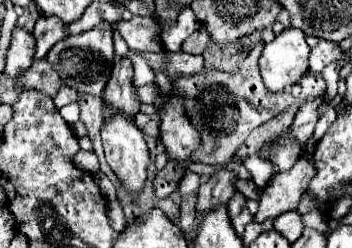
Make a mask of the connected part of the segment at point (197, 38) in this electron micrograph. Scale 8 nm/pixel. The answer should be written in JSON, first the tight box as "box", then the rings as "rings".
{"box":[184,20,210,54],"rings":[[[198,20],[198,28],[196,28],[196,32],[184,42],[184,52],[188,52],[188,54],[202,54],[204,52],[204,48],[208,46],[208,42],[210,42],[210,34],[206,32],[206,28],[204,28],[204,24]]]}

